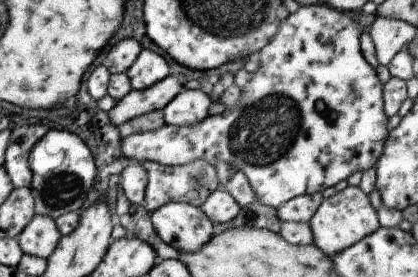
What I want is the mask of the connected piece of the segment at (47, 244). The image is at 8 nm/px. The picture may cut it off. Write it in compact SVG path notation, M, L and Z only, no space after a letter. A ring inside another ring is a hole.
M33 214L16 240L23 254L49 260L61 237L54 220L50 217Z

